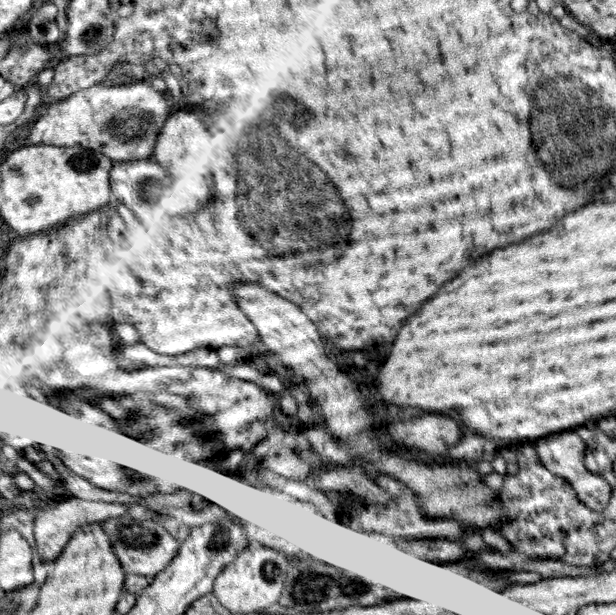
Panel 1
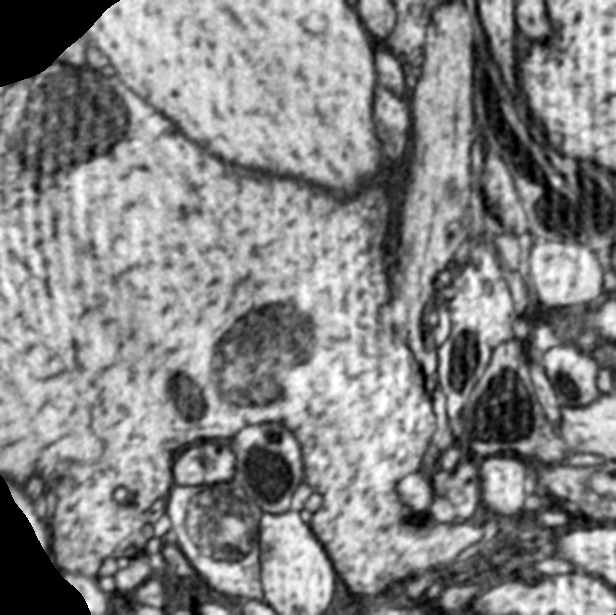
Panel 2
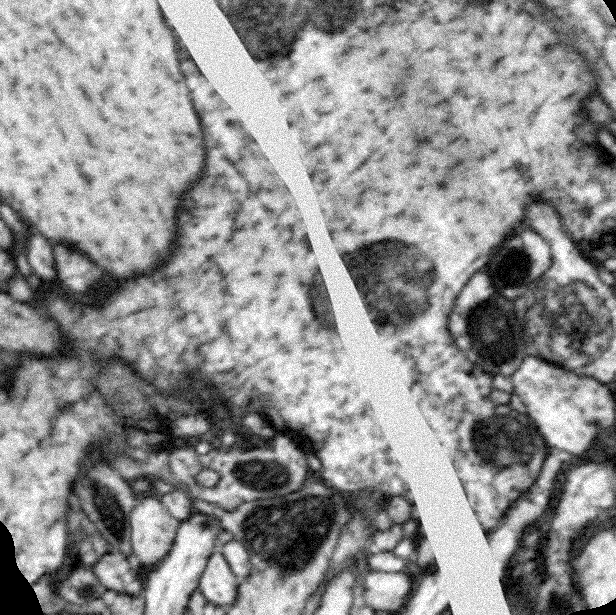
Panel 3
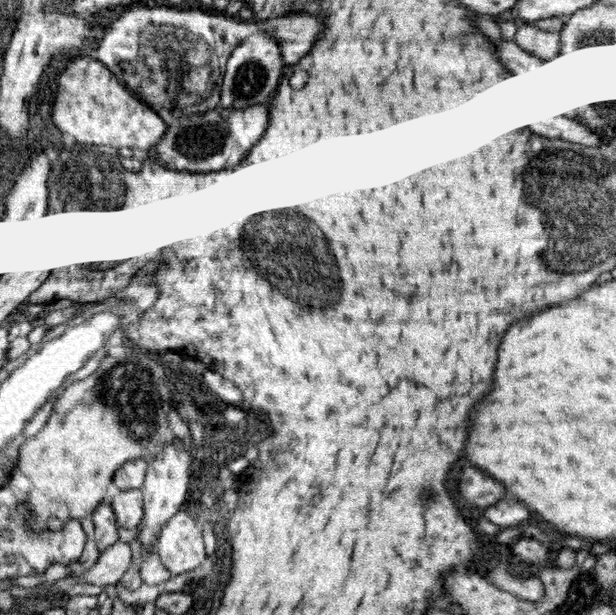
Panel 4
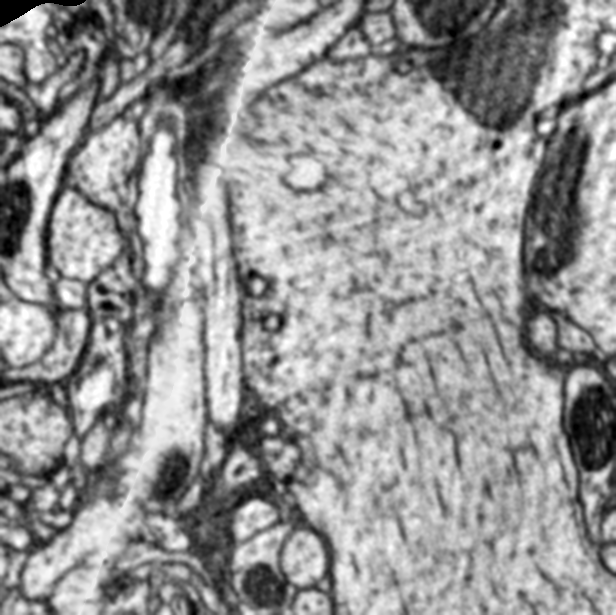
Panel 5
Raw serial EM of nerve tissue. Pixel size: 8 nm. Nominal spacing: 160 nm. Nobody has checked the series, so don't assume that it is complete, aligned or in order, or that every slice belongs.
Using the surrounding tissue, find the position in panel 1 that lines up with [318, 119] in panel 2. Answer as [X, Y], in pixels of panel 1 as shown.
[478, 352]

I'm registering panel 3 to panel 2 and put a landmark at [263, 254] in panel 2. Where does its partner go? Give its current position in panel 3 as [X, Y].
[281, 234]

